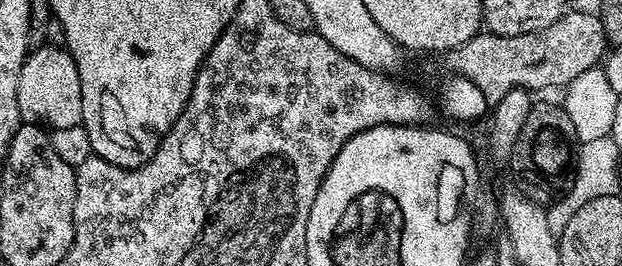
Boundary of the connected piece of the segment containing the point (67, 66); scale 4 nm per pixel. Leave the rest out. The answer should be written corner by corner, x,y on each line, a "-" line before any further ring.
44,44
28,53
17,80
17,104
20,115
33,116
36,123
51,130
73,128
82,123
81,80
77,76
77,64
73,64
66,48

